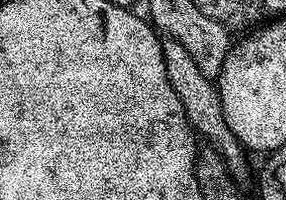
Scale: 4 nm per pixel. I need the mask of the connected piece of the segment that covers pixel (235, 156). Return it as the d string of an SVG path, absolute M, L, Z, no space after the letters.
M165 37L161 39L161 48L163 49L163 65L167 69L167 81L171 81L171 89L183 101L183 113L187 113L187 121L194 132L208 146L214 147L218 153L225 158L225 163L229 167L229 174L234 179L241 181L249 171L247 152L242 147L235 133L227 129L227 121L223 117L223 101L217 92L217 84L214 80L208 79L203 73L199 73L199 65L195 65L195 60L191 58L191 53L179 45L179 41Z

